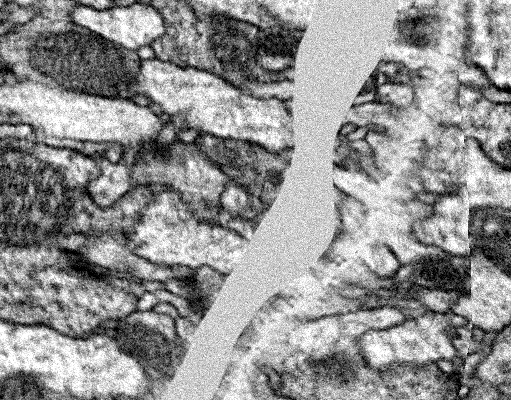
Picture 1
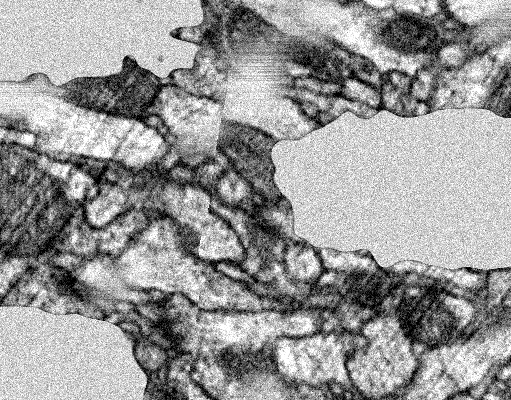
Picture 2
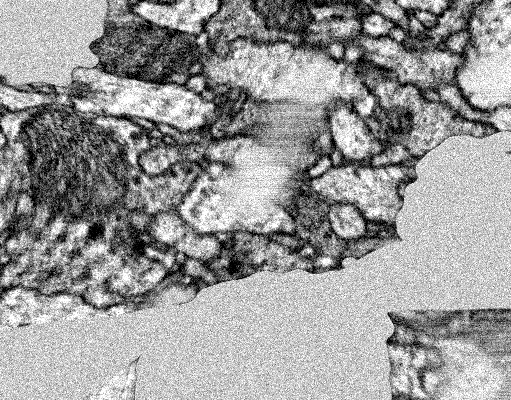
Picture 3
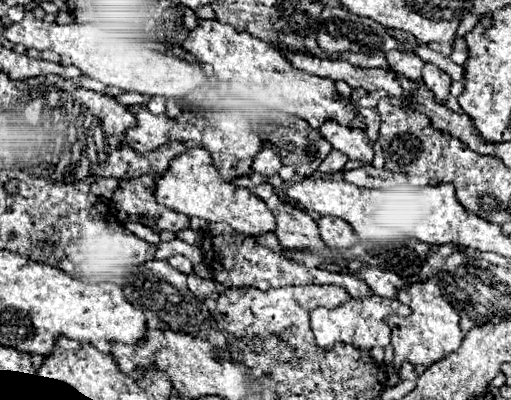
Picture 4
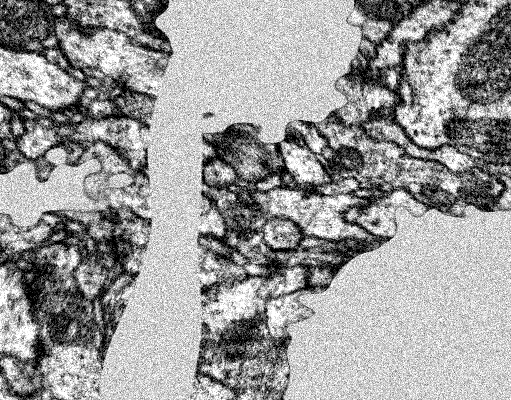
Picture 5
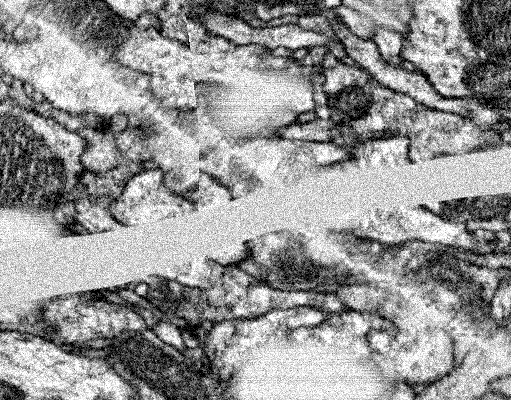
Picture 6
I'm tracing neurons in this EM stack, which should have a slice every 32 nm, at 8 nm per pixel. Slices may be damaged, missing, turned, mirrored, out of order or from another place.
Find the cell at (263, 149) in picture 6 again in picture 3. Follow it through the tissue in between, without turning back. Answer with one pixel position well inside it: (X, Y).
(373, 190)

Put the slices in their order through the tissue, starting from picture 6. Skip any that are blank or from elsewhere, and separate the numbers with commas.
6, 4, 1, 2, 5, 3

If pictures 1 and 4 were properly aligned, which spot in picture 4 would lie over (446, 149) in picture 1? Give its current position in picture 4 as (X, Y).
(438, 151)

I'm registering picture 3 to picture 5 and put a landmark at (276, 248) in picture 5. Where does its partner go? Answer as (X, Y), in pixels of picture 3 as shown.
(345, 236)

